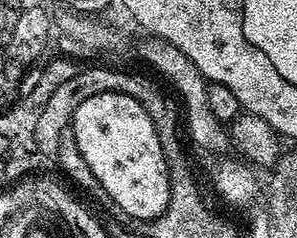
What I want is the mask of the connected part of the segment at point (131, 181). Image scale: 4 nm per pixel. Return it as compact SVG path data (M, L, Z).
M120 91L98 93L90 97L90 101L82 101L74 113L70 130L74 133L80 155L86 159L95 177L102 183L109 196L124 211L129 220L157 218L167 208L170 201L170 181L168 180L167 162L162 153L162 145L158 141L158 133L153 121L142 109L134 97L123 95Z

